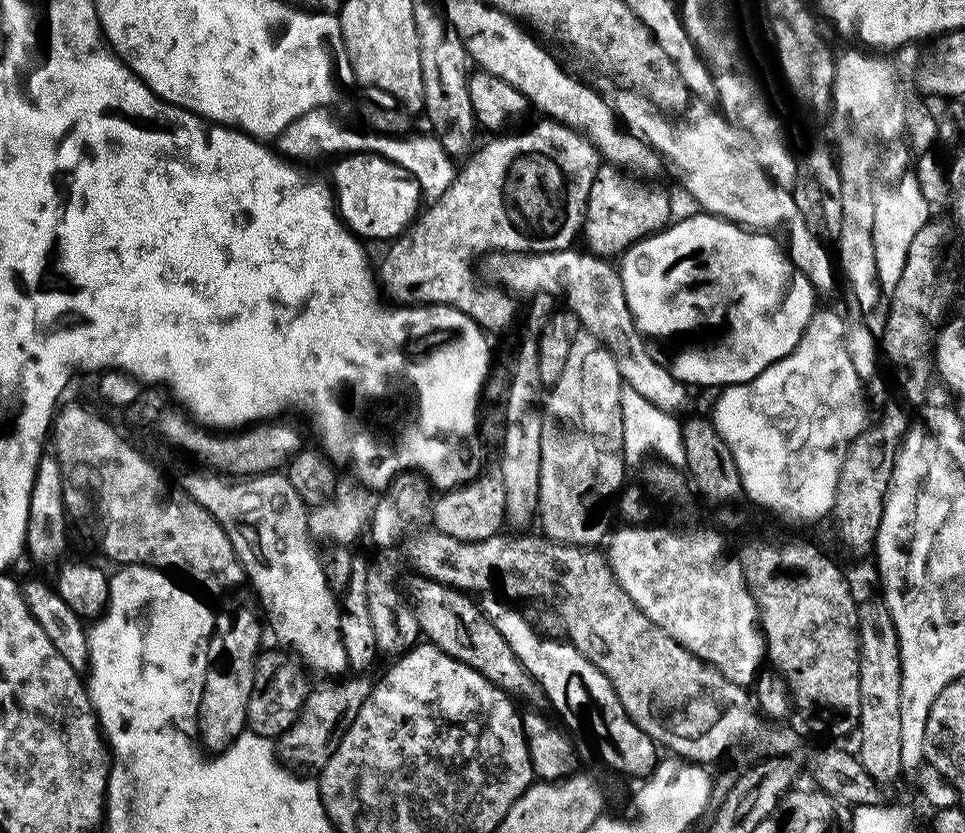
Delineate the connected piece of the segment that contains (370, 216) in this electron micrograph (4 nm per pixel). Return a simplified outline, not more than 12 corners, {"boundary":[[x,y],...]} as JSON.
{"boundary":[[371,151],[337,160],[334,204],[365,241],[417,219],[422,187]]}

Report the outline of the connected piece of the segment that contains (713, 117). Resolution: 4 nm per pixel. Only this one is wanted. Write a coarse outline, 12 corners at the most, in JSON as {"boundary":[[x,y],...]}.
{"boundary":[[639,94],[618,116],[703,211],[752,230],[788,224],[789,259],[817,293],[838,272],[794,203],[725,117],[671,124]]}

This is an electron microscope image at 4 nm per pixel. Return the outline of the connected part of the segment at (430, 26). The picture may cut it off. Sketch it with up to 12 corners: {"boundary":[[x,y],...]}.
{"boundary":[[420,6],[425,115],[468,136],[476,122],[467,47]]}

